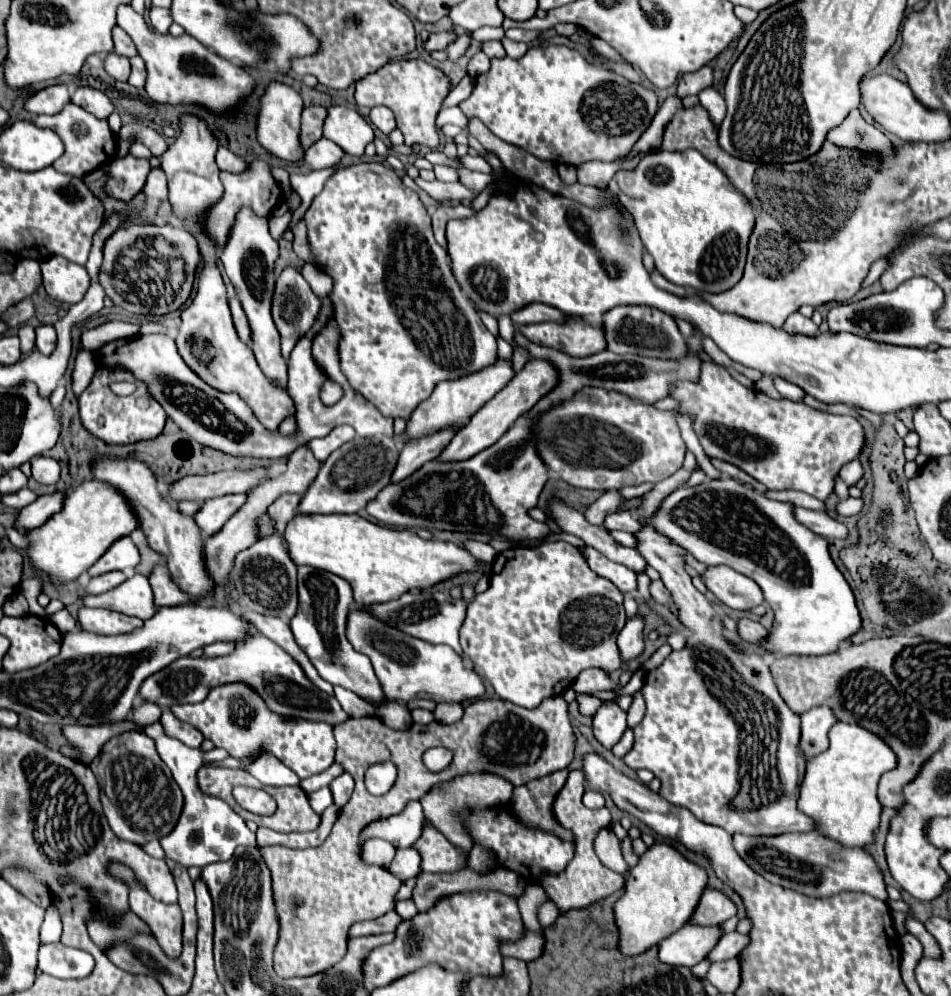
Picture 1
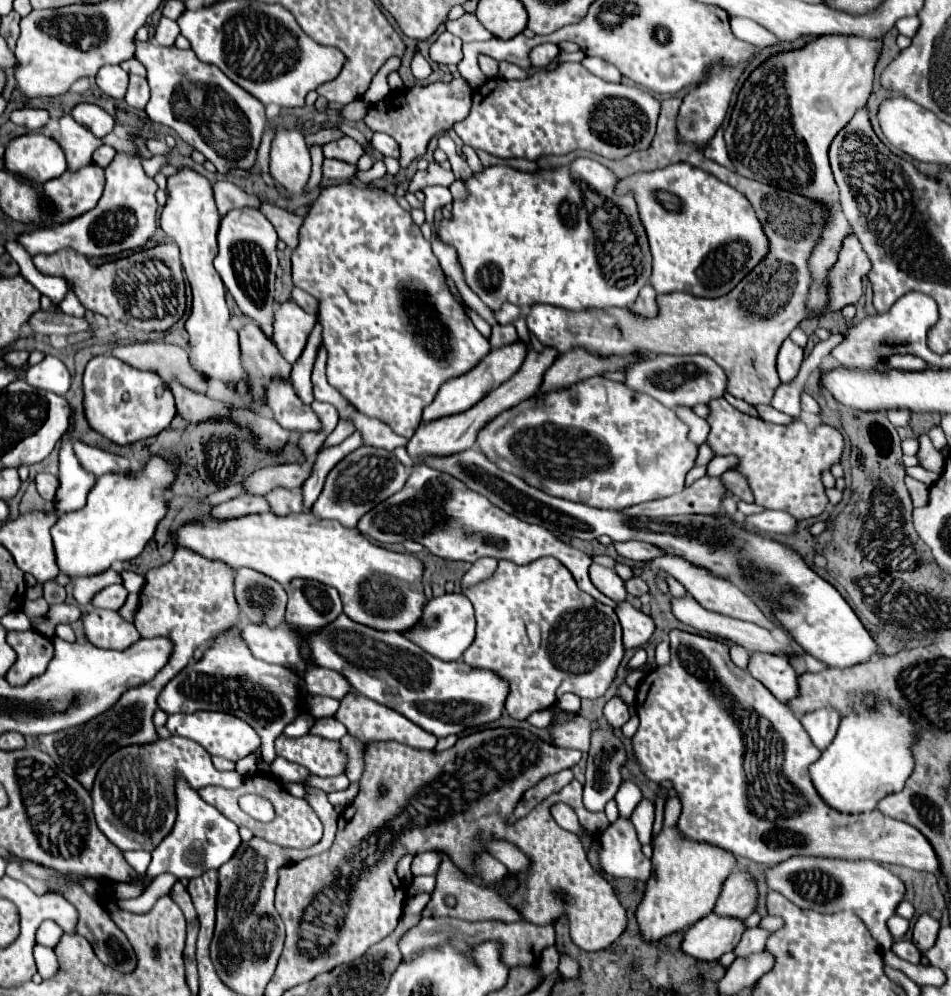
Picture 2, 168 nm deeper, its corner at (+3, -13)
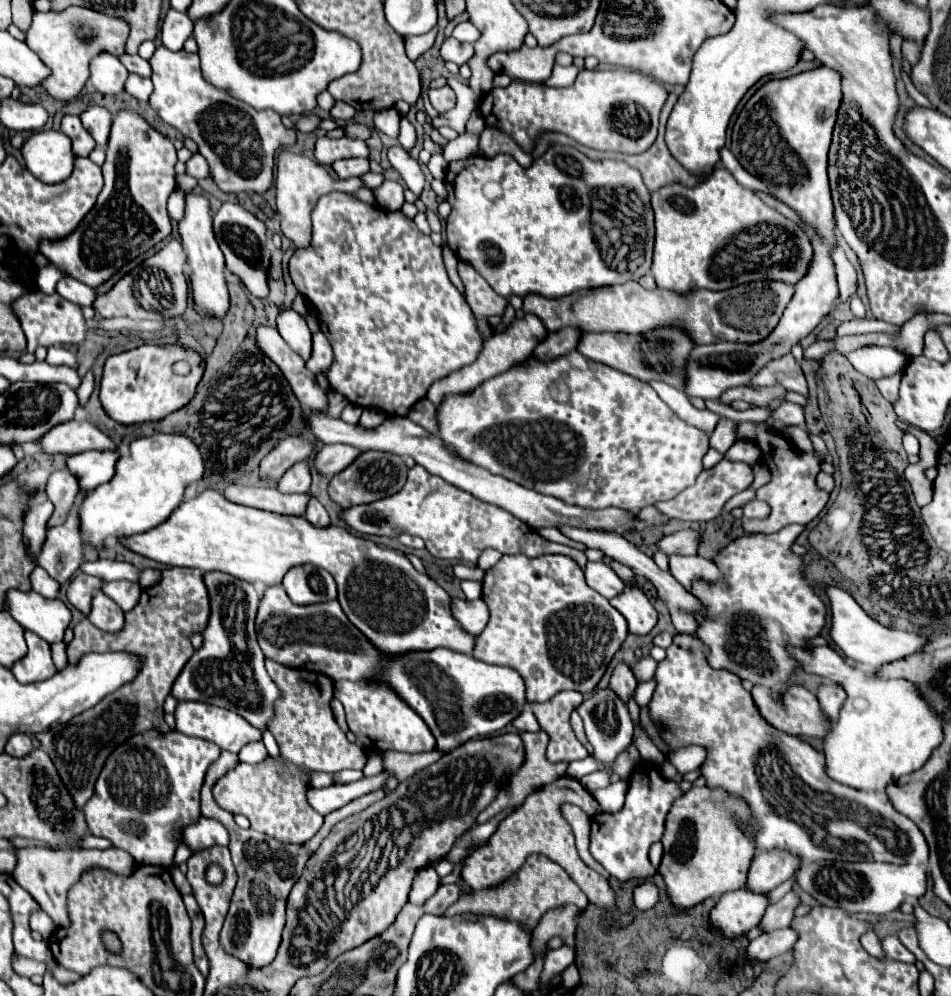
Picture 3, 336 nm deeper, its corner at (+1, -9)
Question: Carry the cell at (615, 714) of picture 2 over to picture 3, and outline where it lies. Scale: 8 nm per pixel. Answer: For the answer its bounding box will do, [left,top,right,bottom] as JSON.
[610,663,638,703]

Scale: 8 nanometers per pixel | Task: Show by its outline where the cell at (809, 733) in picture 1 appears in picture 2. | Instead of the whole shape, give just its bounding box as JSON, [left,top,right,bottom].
[800,707,840,751]

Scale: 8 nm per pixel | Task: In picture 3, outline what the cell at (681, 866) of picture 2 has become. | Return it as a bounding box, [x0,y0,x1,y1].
[658,787,756,909]

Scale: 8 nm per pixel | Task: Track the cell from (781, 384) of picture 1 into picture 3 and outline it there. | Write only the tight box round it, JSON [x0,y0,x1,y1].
[772,401,804,427]

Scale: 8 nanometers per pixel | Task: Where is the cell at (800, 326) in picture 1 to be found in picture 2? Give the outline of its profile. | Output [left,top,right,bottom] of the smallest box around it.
[776,339,804,383]

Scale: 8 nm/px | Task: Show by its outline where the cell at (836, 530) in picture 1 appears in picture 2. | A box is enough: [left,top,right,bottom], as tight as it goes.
[746,511,796,535]

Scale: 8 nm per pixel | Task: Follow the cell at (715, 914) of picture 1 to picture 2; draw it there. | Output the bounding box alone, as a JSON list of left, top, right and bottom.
[714,871,758,919]

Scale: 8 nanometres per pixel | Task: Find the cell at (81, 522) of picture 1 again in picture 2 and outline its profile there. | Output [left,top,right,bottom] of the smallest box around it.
[52,455,178,579]

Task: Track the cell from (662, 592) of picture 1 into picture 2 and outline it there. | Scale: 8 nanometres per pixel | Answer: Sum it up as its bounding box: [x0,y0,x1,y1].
[626,577,648,597]

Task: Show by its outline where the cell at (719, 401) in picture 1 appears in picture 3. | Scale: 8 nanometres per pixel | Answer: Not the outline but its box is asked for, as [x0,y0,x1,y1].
[736,421,828,533]

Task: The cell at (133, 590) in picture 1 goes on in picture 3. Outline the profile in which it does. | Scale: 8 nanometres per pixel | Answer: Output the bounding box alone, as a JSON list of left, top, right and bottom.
[6,591,72,643]

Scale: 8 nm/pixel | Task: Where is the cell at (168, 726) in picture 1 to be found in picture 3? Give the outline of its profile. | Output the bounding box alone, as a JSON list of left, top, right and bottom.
[84,731,220,867]

